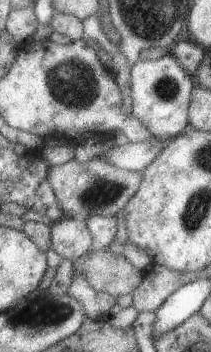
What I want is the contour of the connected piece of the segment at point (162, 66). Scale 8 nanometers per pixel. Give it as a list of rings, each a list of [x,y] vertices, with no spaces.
[[[167,54],[160,59],[139,59],[131,66],[131,114],[134,115],[153,136],[167,143],[178,135],[184,134],[190,127],[189,104],[194,84],[194,76],[181,64],[176,56]]]

